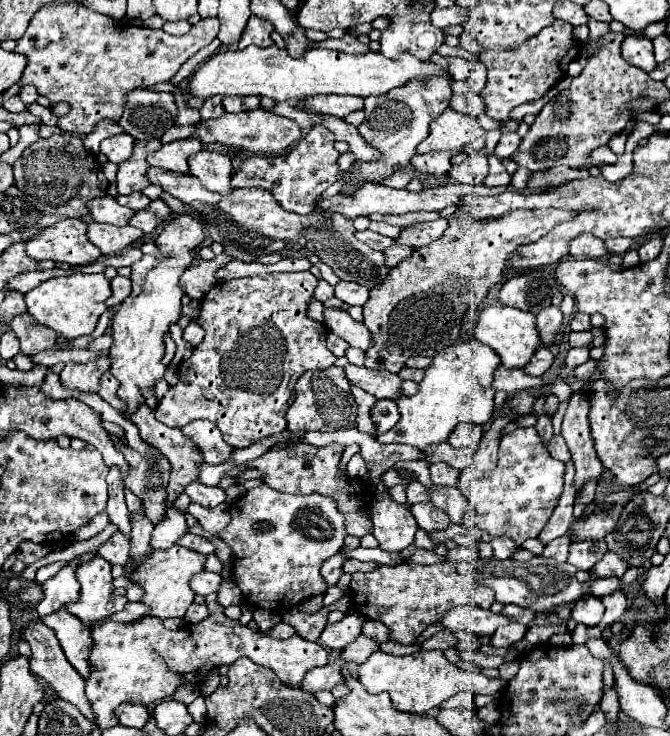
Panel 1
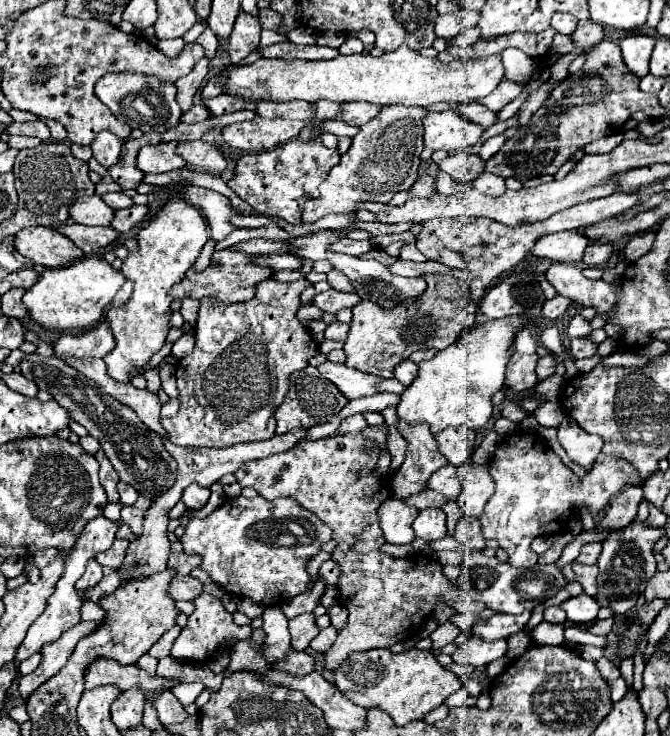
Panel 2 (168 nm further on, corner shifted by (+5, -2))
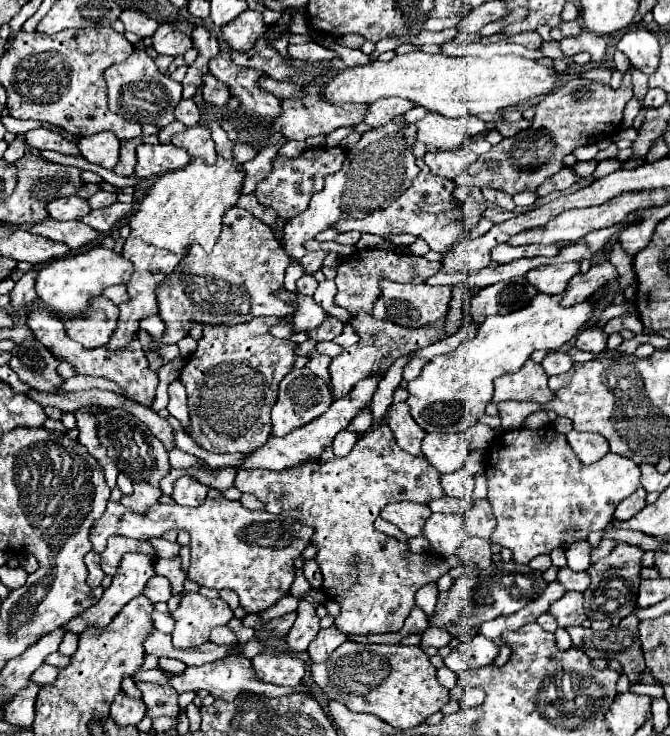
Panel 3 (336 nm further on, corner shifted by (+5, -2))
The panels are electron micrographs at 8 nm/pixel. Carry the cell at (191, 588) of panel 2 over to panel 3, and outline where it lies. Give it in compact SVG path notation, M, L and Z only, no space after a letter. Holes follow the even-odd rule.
M154 576L146 582L142 594L150 600L150 602L168 602L170 598L170 586L168 586L168 580L164 576Z

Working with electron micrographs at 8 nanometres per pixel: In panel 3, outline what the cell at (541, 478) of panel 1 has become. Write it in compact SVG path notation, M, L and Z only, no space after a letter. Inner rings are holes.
M552 428L542 430L510 430L500 432L496 444L490 448L490 458L486 466L488 478L488 502L494 510L498 526L492 534L492 542L502 544L512 550L512 560L516 564L528 564L540 554L550 554L554 548L568 550L570 544L586 540L592 530L604 530L620 500L628 498L640 486L640 468L624 456L608 452L596 464L582 464L572 448L568 448L566 436Z

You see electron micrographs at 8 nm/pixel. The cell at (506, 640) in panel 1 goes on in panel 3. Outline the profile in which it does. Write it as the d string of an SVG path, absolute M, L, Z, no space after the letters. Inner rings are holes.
M476 634L472 640L458 644L446 658L444 664L452 672L462 672L462 670L472 670L472 668L482 668L494 662L498 656L498 646L484 638L482 634Z

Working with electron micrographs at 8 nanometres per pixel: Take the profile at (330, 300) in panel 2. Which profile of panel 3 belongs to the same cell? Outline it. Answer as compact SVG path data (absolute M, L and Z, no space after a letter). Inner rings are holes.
M298 296L298 310L292 318L294 334L308 332L308 330L320 326L324 318L326 318L326 310L322 306L318 306L312 296Z

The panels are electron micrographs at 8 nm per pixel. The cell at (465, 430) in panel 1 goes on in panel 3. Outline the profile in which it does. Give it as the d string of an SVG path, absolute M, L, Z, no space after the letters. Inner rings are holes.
M426 434L422 440L424 460L440 474L458 472L466 462L466 440L462 434Z

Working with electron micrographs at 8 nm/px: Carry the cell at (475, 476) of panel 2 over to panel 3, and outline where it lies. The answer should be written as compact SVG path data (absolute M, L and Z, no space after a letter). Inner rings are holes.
M488 500L482 502L474 502L472 510L468 514L468 536L476 536L482 540L490 540L490 534L496 528L496 518L492 514L492 508L488 506Z

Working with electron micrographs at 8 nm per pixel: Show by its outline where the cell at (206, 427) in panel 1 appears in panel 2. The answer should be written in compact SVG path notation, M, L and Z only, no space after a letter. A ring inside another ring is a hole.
M386 424L368 426L364 432L358 432L358 434L356 432L344 434L344 436L336 434L326 440L298 442L288 452L272 454L260 460L250 460L236 470L236 480L242 488L250 486L268 500L276 500L284 496L296 498L300 506L316 512L318 518L324 518L324 522L332 526L332 532L334 532L332 538L338 542L336 550L332 552L332 560L340 562L342 566L342 574L338 580L338 588L340 588L338 602L348 610L348 626L338 632L336 642L324 654L324 664L330 672L338 670L352 652L366 652L372 648L390 648L396 642L410 638L412 634L418 632L424 618L428 618L428 610L432 614L438 602L444 602L446 606L456 606L456 602L460 600L460 590L456 590L456 586L450 584L450 580L442 572L442 564L436 562L434 558L424 554L414 554L410 558L392 558L380 552L380 546L384 544L384 536L380 534L376 510L386 498L390 498L390 490L386 480L380 480L374 476L374 470L376 470L378 452L384 448L386 448Z

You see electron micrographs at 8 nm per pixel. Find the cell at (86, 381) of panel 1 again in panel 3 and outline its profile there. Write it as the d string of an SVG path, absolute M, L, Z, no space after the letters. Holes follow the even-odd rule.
M104 296L92 298L88 312L78 314L66 322L66 332L72 340L80 342L84 348L96 348L108 344L118 322L118 308Z

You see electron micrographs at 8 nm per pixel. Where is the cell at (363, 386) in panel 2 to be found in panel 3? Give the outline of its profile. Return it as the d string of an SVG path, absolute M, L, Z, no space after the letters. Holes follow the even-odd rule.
M314 352L314 354L308 354L308 364L306 364L316 376L320 376L320 378L324 378L326 382L328 382L328 366L330 366L330 358L328 356L324 356L324 354L318 354L318 352Z

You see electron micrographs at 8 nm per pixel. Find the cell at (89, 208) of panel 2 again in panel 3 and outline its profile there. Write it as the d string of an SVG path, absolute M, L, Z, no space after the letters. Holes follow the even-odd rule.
M68 196L68 198L56 198L48 202L46 210L48 216L54 220L78 220L90 212L90 206L86 200L78 196Z

